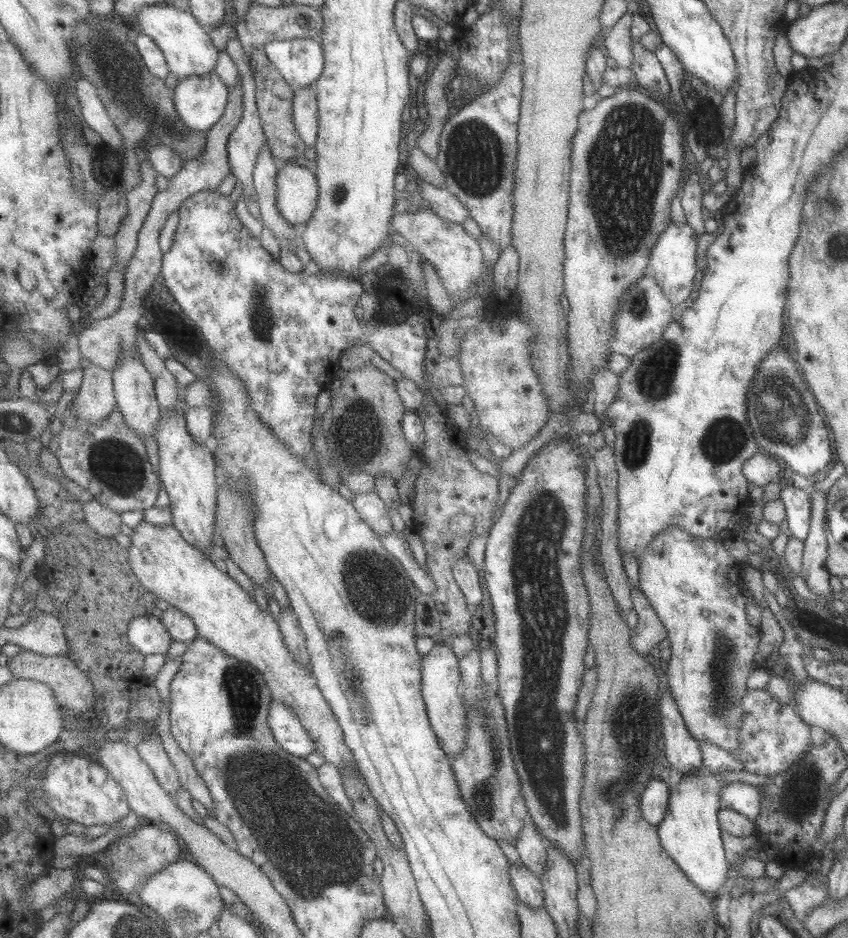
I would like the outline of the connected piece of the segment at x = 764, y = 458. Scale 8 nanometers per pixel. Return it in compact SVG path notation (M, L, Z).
M759 451L742 464L742 473L751 486L763 486L781 475L783 462L773 455Z

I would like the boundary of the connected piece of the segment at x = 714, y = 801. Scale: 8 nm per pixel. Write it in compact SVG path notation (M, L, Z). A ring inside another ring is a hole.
M702 769L686 774L675 787L669 787L667 812L655 826L661 846L671 861L699 890L712 897L716 897L729 885L727 880L729 866L721 846L717 813L721 807L719 802L721 789L735 780L755 787L767 783L767 777L757 776L745 770L712 774Z

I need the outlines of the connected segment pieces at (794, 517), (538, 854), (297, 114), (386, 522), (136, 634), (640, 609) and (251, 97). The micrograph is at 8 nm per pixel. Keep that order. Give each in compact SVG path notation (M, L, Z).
M785 485L779 492L778 499L783 503L787 530L792 537L803 540L810 525L810 493L809 490Z
M532 819L523 827L515 847L525 867L541 878L547 867L550 842L542 835Z
M306 86L294 96L294 119L306 145L316 148L320 129L320 106L315 86Z
M375 490L355 495L353 501L359 515L378 535L388 536L390 532L394 532L389 508L379 498L379 494Z
M155 615L135 617L128 636L134 647L144 655L165 655L174 641L173 635L167 630L162 619L155 618Z
M630 586L632 608L638 618L636 627L630 632L630 646L639 654L648 656L649 650L666 637L666 628L661 624L653 607L637 586Z
M233 38L229 44L227 44L227 49L225 51L231 56L239 73L242 74L242 82L245 85L245 89L247 89L245 114L243 115L242 121L237 125L237 128L229 137L228 153L232 174L237 178L240 186L245 187L245 192L247 192L247 196L249 196L256 190L254 170L258 163L262 148L266 145L267 137L256 101L257 84L255 84L254 72L251 70L251 66L249 66L250 58L248 57L247 52L245 52L245 46L240 42L240 38Z

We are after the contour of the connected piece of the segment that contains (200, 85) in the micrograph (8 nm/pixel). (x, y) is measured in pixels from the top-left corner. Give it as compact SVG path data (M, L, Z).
M215 71L207 76L180 79L174 89L179 116L191 130L209 132L226 113L230 101L229 86Z

